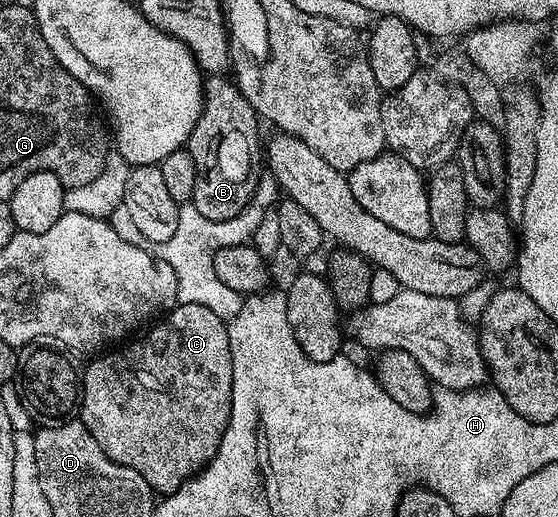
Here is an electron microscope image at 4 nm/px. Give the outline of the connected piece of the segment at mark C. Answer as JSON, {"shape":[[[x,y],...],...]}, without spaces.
{"shape":[[[180,302],[178,305],[172,307],[170,311],[166,312],[150,330],[151,329],[152,331],[149,332],[148,335],[140,334],[138,337],[135,337],[140,337],[140,339],[132,338],[126,345],[116,346],[114,349],[103,353],[108,353],[108,355],[100,354],[98,357],[95,357],[100,357],[100,359],[93,360],[88,367],[85,367],[85,370],[82,372],[83,385],[77,415],[82,423],[87,426],[89,433],[97,441],[97,445],[101,445],[101,449],[105,449],[105,453],[114,463],[120,463],[129,469],[137,469],[137,473],[141,473],[141,477],[145,477],[145,481],[151,486],[152,492],[173,493],[182,483],[187,482],[192,475],[199,474],[199,472],[210,463],[212,457],[214,457],[217,449],[221,445],[221,437],[225,433],[227,422],[231,416],[233,361],[231,360],[231,350],[229,349],[227,323],[217,313],[213,313],[213,309],[205,309],[205,305]]]}

